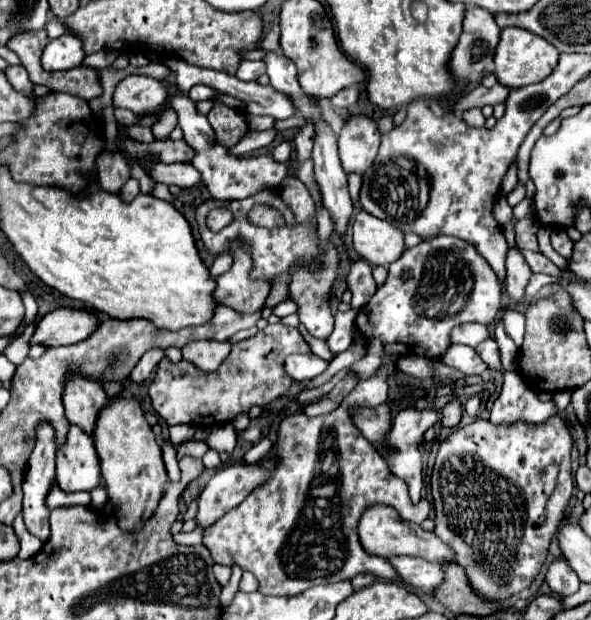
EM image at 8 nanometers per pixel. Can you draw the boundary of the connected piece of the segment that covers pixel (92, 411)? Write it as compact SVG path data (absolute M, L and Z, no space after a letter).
M70 375L64 387L62 401L68 421L80 427L84 433L94 435L98 415L108 405L108 397L102 385L80 375Z

